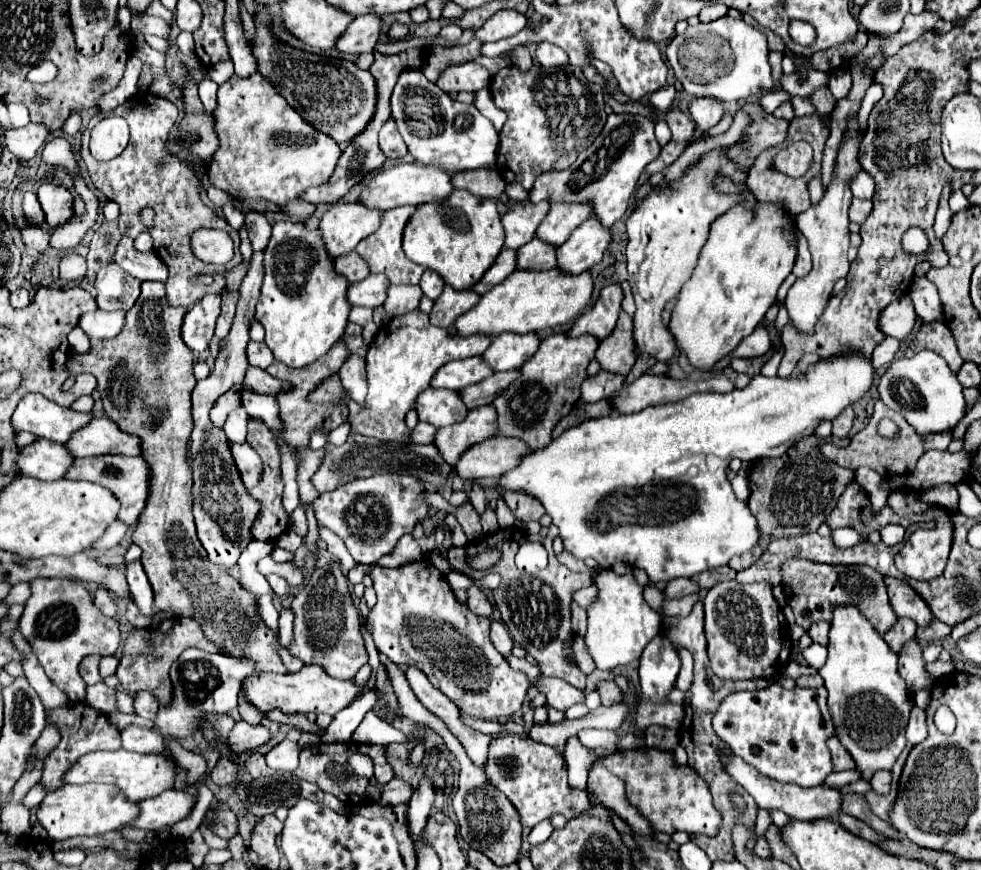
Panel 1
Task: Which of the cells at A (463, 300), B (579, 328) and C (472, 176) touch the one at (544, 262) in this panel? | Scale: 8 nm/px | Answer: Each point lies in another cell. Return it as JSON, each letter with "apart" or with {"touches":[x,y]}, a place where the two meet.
{"A":"apart","B":"apart","C":"apart"}

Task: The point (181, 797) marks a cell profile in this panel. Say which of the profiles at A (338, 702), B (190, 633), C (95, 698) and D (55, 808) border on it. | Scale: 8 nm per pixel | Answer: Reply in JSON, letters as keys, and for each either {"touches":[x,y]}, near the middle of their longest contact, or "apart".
{"A":"apart","B":"apart","C":"apart","D":{"touches":[138,815]}}

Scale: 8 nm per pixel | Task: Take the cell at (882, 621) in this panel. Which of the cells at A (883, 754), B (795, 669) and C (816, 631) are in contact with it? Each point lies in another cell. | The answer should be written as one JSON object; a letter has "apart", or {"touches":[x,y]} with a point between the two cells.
{"A":{"touches":[859,613]},"B":"apart","C":{"touches":[816,621]}}

